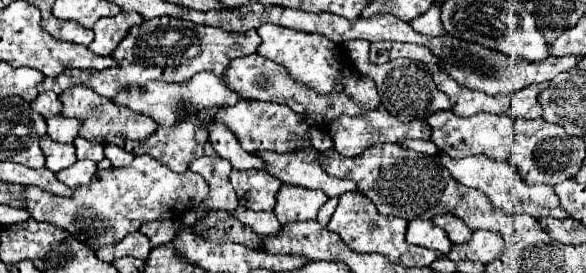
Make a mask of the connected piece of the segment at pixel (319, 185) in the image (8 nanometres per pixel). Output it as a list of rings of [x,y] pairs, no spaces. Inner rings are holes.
[[[301,149],[285,155],[273,151],[261,151],[257,155],[267,163],[267,171],[285,185],[321,189],[327,197],[341,197],[343,193],[357,191],[355,181],[337,179],[321,171],[319,161],[315,157],[315,149]]]

